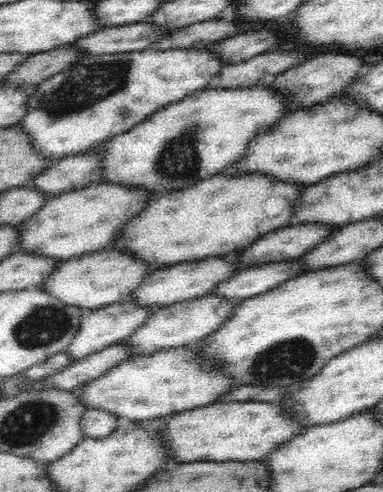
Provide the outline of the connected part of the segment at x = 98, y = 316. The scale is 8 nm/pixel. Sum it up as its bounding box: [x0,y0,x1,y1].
[64,300,158,360]

